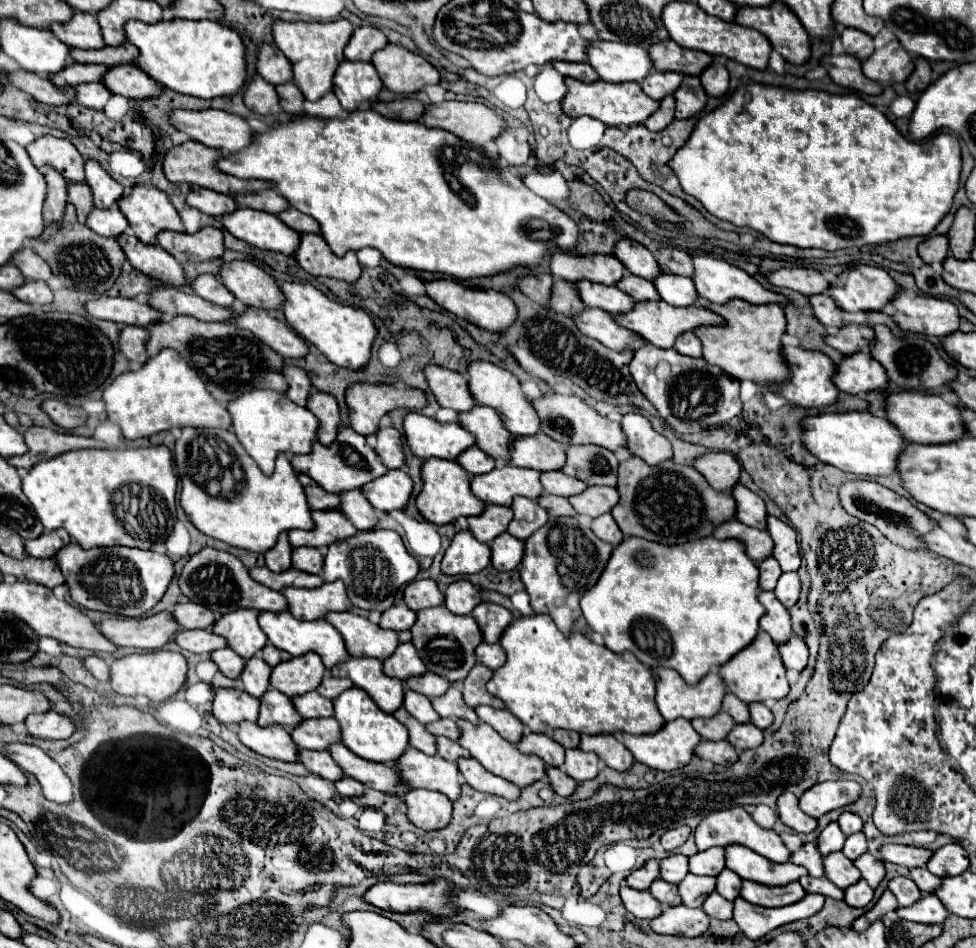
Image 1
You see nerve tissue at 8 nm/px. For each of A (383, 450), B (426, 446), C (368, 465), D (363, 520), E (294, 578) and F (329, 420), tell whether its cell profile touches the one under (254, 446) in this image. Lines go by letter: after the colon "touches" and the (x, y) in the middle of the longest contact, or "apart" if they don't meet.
A: apart
B: apart
C: touches (305, 453)
D: apart
E: apart
F: touches (317, 421)

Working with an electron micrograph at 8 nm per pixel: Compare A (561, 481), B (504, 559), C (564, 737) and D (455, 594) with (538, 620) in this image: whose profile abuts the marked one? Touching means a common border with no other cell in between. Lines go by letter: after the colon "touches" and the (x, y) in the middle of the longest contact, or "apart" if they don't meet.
A: apart
B: apart
C: touches (565, 729)
D: apart

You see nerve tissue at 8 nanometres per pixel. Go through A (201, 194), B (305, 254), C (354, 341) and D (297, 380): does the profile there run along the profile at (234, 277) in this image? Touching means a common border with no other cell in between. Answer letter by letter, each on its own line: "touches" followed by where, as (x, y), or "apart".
A: apart
B: apart
C: touches (283, 295)
D: apart

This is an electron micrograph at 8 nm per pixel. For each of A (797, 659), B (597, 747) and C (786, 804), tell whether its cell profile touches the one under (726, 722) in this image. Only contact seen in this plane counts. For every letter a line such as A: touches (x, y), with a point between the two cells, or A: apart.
A: apart
B: apart
C: apart

